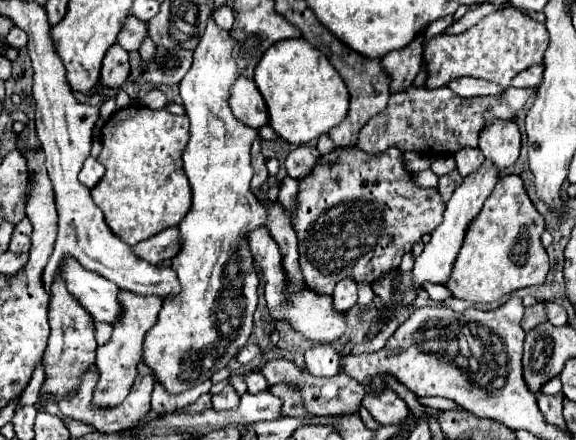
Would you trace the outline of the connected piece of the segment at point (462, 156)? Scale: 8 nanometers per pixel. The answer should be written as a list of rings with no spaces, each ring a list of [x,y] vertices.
[[[462,148],[454,154],[454,160],[456,160],[456,168],[462,176],[468,176],[470,172],[476,172],[482,162],[484,162],[484,156],[480,152],[480,148]]]

